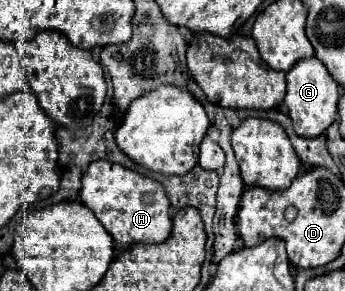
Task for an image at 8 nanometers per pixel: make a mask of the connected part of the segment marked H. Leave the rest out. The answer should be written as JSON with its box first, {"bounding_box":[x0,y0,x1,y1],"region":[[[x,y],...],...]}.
{"bounding_box":[80,161,172,243],"region":[[[94,161],[82,175],[80,201],[90,207],[96,219],[112,235],[116,243],[162,243],[172,233],[170,201],[162,183],[130,171],[112,161]]]}

